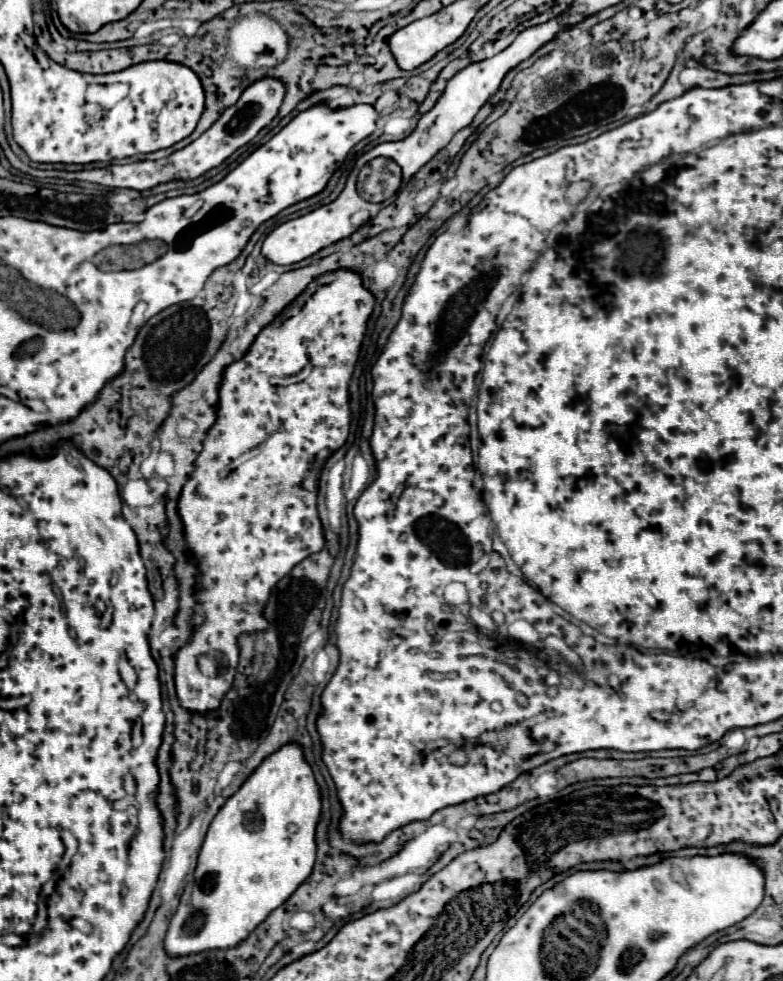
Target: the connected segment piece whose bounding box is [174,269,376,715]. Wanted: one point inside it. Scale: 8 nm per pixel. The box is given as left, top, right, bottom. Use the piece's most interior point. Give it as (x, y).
(247, 520)

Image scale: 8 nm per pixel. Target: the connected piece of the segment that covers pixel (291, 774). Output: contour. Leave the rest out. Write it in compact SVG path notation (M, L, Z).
M284 743L268 755L240 789L216 813L202 843L192 885L184 889L170 921L164 945L172 957L206 949L228 949L246 939L276 907L280 907L312 873L316 861L316 825L322 815L320 787L298 743Z

